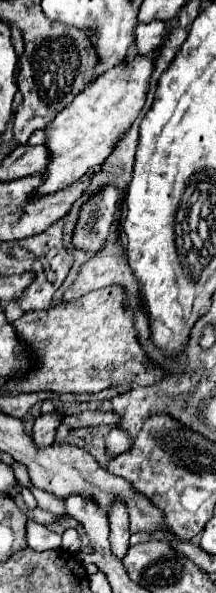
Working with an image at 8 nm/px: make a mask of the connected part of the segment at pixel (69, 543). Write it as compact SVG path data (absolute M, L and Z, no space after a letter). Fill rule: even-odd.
M66 529L62 535L62 549L66 551L78 551L80 549L80 537L76 529Z

